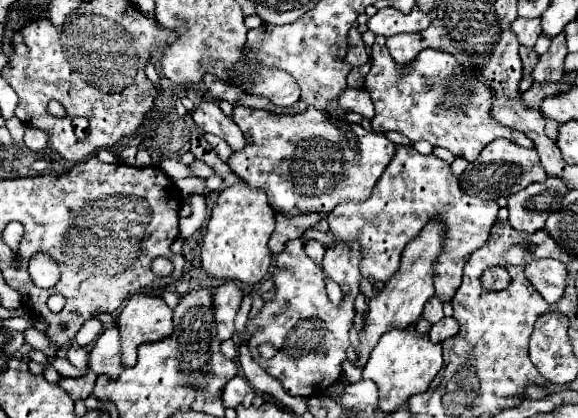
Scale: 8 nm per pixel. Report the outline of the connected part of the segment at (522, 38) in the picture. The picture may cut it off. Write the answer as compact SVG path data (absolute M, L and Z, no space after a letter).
M518 17L514 23L512 23L512 31L516 33L518 41L522 45L528 45L528 47L534 47L538 35L542 33L542 27L540 27L540 19L524 19L524 17Z

